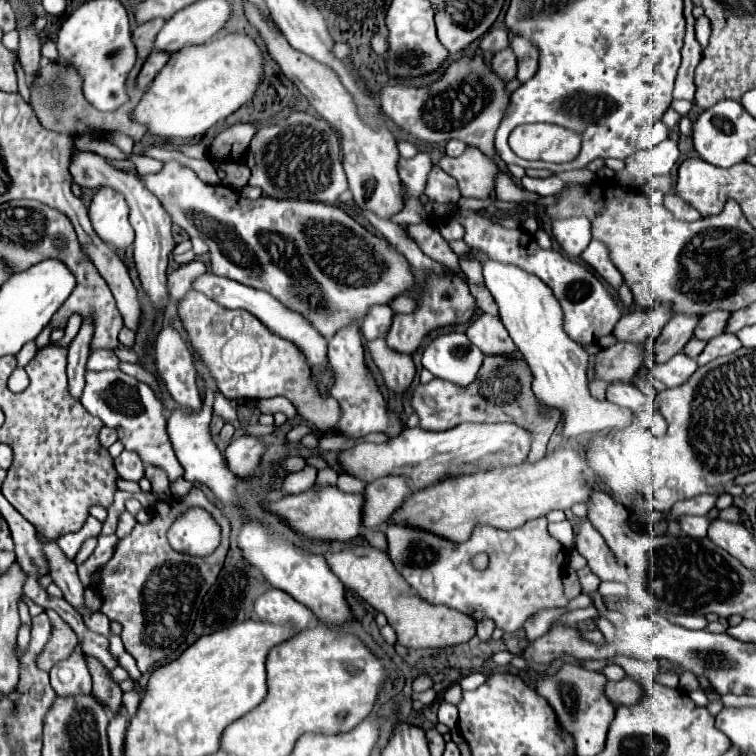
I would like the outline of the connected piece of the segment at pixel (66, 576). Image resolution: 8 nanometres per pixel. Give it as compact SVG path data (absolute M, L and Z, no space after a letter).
M38 534L40 542L42 542L42 550L50 568L50 578L54 580L54 584L64 592L64 598L82 614L94 614L86 604L84 604L84 584L78 578L78 570L76 564L68 558L64 558L64 552L56 546L56 542L46 540L42 534Z

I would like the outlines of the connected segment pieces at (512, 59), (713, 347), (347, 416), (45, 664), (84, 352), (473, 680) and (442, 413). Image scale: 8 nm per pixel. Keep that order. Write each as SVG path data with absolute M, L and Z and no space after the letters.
M510 46L504 48L504 50L500 50L498 54L494 54L494 58L490 60L490 64L492 64L494 72L500 78L504 78L506 82L516 76L516 54L512 54Z
M724 332L724 334L720 334L720 336L712 338L712 340L706 344L704 352L696 358L696 362L698 362L698 366L704 366L704 364L712 362L712 360L714 360L714 358L718 358L718 356L726 356L726 354L736 352L738 348L742 348L740 340L738 340L736 336L732 336L732 334L726 334L726 332Z
M350 322L348 326L340 328L330 340L328 340L328 358L330 366L336 374L336 382L330 390L330 394L338 400L342 418L338 422L338 428L342 430L344 436L348 438L360 438L370 432L386 432L390 438L398 436L402 432L402 422L398 420L396 414L388 414L386 402L368 372L364 364L364 348L362 348L362 336L360 336L360 326L358 322Z
M46 610L46 614L50 616L54 630L52 630L52 638L46 644L44 652L38 656L38 666L48 672L54 664L68 658L74 652L74 648L78 646L78 638L74 630L54 610Z
M86 318L80 326L80 332L70 342L70 348L68 348L68 392L74 400L80 400L84 390L86 358L90 354L92 334L94 334L94 322L92 318Z
M473 672L459 680L459 685L464 691L472 690L482 685L487 680L487 676L480 672Z
M492 354L492 356L484 356L476 382L468 386L456 386L448 380L434 378L428 384L418 384L412 390L410 406L414 414L418 414L420 418L420 428L432 430L432 432L450 430L462 422L476 422L476 424L514 422L534 434L532 462L536 462L546 454L548 440L560 422L560 412L552 406L544 406L544 402L540 402L532 394L532 380L534 380L534 374L522 354L516 354L516 356Z

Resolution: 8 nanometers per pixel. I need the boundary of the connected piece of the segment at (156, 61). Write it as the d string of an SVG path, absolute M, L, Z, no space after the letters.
M154 50L152 56L146 60L146 64L142 66L140 74L138 74L138 86L146 88L152 84L152 80L156 78L156 74L160 72L160 68L164 68L164 64L168 62L170 54L164 54L162 50Z

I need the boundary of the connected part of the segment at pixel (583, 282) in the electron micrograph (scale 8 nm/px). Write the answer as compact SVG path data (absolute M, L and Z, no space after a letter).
M459 208L455 219L465 228L463 240L470 248L484 250L488 258L508 262L514 266L520 266L526 272L536 274L542 278L546 286L552 288L556 300L560 302L564 310L564 330L566 334L578 342L578 344L592 344L594 340L598 342L602 336L612 334L616 322L622 316L620 306L612 298L612 294L606 290L606 286L580 262L570 260L558 250L544 250L536 244L534 236L524 232L522 228L518 230L506 230L500 224L480 216L476 210Z

